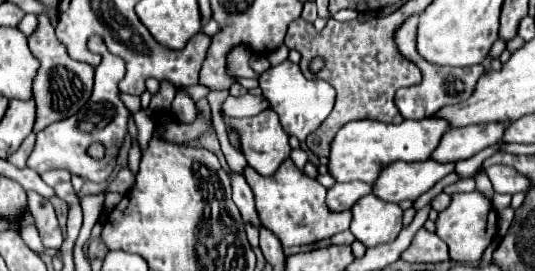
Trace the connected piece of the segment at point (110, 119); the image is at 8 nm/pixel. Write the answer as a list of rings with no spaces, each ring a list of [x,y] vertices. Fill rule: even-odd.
[[[105,53],[101,63],[95,67],[95,87],[93,87],[91,99],[73,117],[51,123],[51,127],[47,127],[47,131],[41,131],[37,135],[37,143],[33,147],[33,153],[27,159],[27,167],[29,169],[67,169],[71,175],[79,175],[79,177],[83,177],[87,181],[93,181],[93,183],[107,181],[109,175],[113,173],[113,165],[115,165],[115,159],[117,159],[117,153],[119,153],[119,137],[123,137],[123,141],[125,141],[127,125],[129,125],[129,117],[131,117],[131,111],[121,101],[119,81],[123,77],[125,77],[125,61],[121,57],[117,57],[117,55],[113,55],[113,53]],[[91,141],[101,141],[105,145],[105,149],[107,149],[105,159],[97,161],[97,159],[91,159],[87,155],[87,147],[89,147]]]

